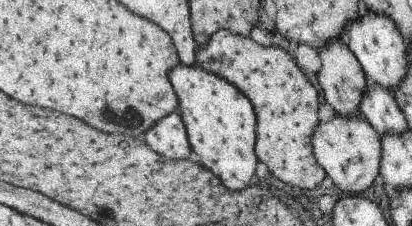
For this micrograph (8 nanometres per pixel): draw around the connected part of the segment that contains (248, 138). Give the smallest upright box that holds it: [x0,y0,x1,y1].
[168,63,258,192]

